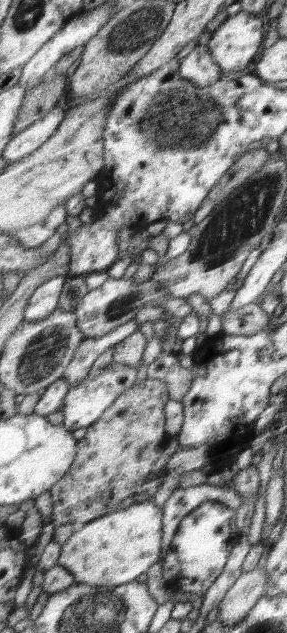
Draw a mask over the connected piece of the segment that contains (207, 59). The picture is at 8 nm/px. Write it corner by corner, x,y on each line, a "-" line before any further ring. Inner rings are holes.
199,46
182,62
181,75
186,80
195,82
198,86
206,88
220,82
223,68
216,63
209,46

